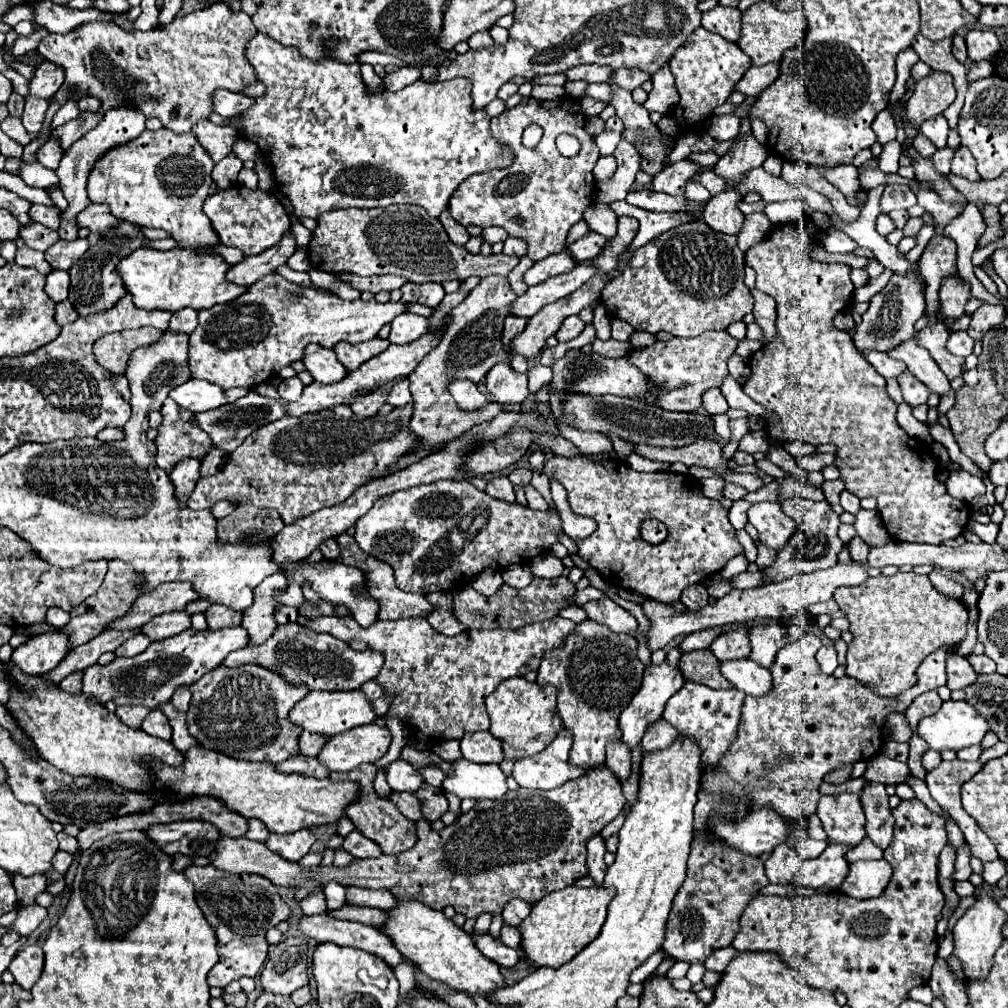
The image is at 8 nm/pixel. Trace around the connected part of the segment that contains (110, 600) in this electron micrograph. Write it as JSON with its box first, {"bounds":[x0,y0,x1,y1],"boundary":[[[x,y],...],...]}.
{"bounds":[59,560,139,648],"boundary":[[[121,560],[109,562],[109,572],[105,576],[105,582],[97,590],[97,594],[89,596],[85,602],[81,602],[77,608],[73,608],[69,624],[63,626],[63,628],[59,628],[59,632],[65,632],[65,636],[69,636],[69,648],[77,648],[77,646],[89,642],[91,638],[95,638],[97,634],[101,634],[101,630],[111,620],[127,614],[127,610],[133,606],[135,598],[139,596],[139,592],[135,590],[137,580],[139,580],[137,574],[127,564],[123,564]]]}

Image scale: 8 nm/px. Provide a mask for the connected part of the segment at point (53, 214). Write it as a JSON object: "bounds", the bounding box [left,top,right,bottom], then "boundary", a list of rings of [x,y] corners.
{"bounds":[29,204,61,230],"boundary":[[[33,204],[31,210],[29,210],[29,218],[33,222],[39,222],[51,230],[57,230],[59,224],[61,224],[61,210],[55,206],[55,208],[47,208],[47,206],[41,206],[41,204]]]}

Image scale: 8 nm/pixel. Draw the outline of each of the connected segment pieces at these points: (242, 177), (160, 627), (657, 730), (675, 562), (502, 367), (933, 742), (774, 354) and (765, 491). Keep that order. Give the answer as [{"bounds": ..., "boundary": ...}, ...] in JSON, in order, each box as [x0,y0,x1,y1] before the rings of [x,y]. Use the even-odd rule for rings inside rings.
[{"bounds":[237,168,257,188],"boundary":[[[243,168],[239,172],[237,180],[239,180],[239,184],[243,184],[247,188],[257,188],[257,172],[255,172],[255,168]]]},{"bounds":[141,610,191,642],"boundary":[[[183,610],[179,612],[169,612],[169,614],[161,614],[161,616],[155,616],[153,620],[149,620],[149,624],[145,624],[141,628],[141,632],[157,642],[157,640],[165,640],[165,638],[171,638],[171,636],[177,636],[185,630],[191,628],[191,616]]]},{"bounds":[641,720,677,756],"boundary":[[[659,720],[659,724],[653,724],[641,740],[643,756],[653,750],[665,750],[667,746],[671,746],[675,742],[675,738],[677,738],[677,730],[669,722]]]},{"bounds":[543,454,743,602],"boundary":[[[585,454],[571,456],[569,460],[565,460],[565,456],[551,456],[545,462],[543,472],[565,486],[569,506],[575,514],[589,516],[597,522],[597,530],[589,538],[579,540],[577,548],[579,556],[587,560],[609,586],[635,590],[659,602],[677,602],[681,592],[689,584],[703,582],[709,576],[721,572],[723,566],[733,556],[743,552],[741,544],[735,538],[735,528],[727,518],[727,510],[717,500],[703,496],[701,482],[691,474],[675,474],[675,472],[643,474],[629,468],[625,460],[609,458],[607,462],[595,462]],[[647,518],[655,518],[667,526],[669,534],[663,542],[649,544],[647,540],[641,538],[641,524]]]},{"bounds":[485,362,529,402],"boundary":[[[497,362],[485,376],[489,396],[497,402],[523,402],[529,394],[527,374],[517,374],[507,362]]]},{"bounds":[917,702,989,750],"boundary":[[[943,702],[935,716],[927,716],[917,726],[917,734],[925,738],[929,748],[943,750],[961,750],[973,744],[979,744],[981,738],[989,732],[987,722],[975,712],[967,702]]]},{"bounds":[743,222,971,544],"boundary":[[[797,222],[775,226],[767,240],[759,242],[745,254],[745,262],[757,272],[755,288],[769,294],[777,302],[777,336],[751,356],[751,378],[743,384],[743,392],[771,412],[769,418],[763,418],[769,438],[781,444],[793,440],[833,442],[837,446],[835,466],[841,472],[845,490],[859,498],[873,496],[877,500],[877,512],[893,540],[943,544],[957,538],[963,534],[971,518],[971,508],[967,502],[947,494],[945,482],[937,478],[939,464],[931,456],[931,448],[925,442],[907,436],[897,424],[897,404],[885,390],[885,378],[869,368],[863,354],[857,352],[849,332],[833,326],[835,314],[849,306],[855,290],[849,280],[851,266],[811,260],[809,252],[815,246],[819,246],[819,230],[815,224]]]},{"bounds":[743,482,779,504],"boundary":[[[771,482],[771,484],[763,486],[757,492],[749,492],[743,500],[751,502],[751,504],[753,502],[763,502],[763,500],[777,500],[777,488],[779,488],[779,482]]]}]

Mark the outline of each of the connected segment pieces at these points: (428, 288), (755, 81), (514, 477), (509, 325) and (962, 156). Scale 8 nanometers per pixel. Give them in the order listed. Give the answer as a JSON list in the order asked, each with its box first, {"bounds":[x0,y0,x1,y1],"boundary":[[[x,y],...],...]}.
[{"bounds":[401,282,445,306],"boundary":[[[407,282],[401,286],[401,302],[419,302],[423,306],[439,306],[439,302],[445,296],[445,290],[441,284],[413,284]]]},{"bounds":[735,64,779,96],"boundary":[[[779,64],[751,66],[745,76],[735,84],[735,90],[745,96],[759,96],[779,76]]]},{"bounds":[507,466,531,486],"boundary":[[[517,466],[517,468],[513,468],[507,476],[509,476],[509,480],[511,480],[513,484],[525,486],[525,484],[531,480],[531,470],[529,470],[529,468],[523,468],[523,466]]]},{"bounds":[503,316,527,350],"boundary":[[[507,316],[505,318],[505,330],[503,330],[503,350],[509,348],[509,342],[519,334],[523,332],[523,328],[527,326],[527,318],[521,318],[521,316]]]},{"bounds":[951,146,981,180],"boundary":[[[959,146],[953,154],[953,160],[951,160],[951,172],[955,176],[963,176],[967,180],[981,180],[977,170],[975,170],[975,160],[973,160],[973,154],[969,152],[969,148],[965,146]]]}]

